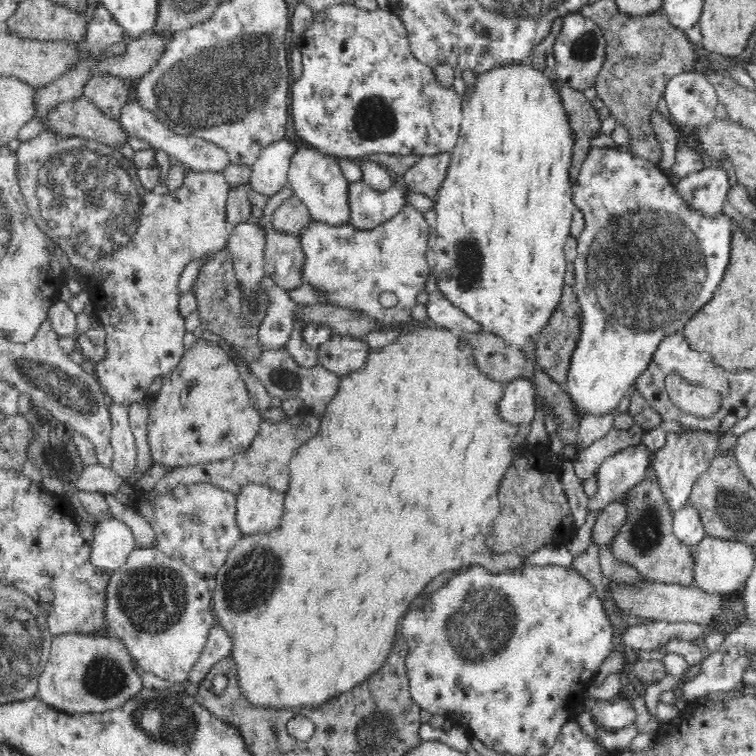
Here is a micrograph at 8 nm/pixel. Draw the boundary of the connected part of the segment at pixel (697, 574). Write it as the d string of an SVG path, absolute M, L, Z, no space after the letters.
M707 535L696 547L690 548L692 577L696 588L710 594L729 595L742 589L755 565L755 551L738 541L712 538Z

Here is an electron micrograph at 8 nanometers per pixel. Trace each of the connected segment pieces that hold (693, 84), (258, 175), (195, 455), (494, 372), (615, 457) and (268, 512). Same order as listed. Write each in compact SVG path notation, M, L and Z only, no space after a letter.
M694 70L672 76L666 82L664 98L677 128L707 125L715 119L719 103L714 86Z
M286 136L279 141L273 142L271 145L265 146L251 167L250 185L252 190L268 197L269 200L276 192L280 192L284 186L288 185L289 180L287 174L290 166L290 158L292 158L292 154L296 152L296 148L297 146L294 142Z
M209 334L198 338L190 350L184 351L182 360L176 368L164 376L157 395L150 406L150 416L147 418L147 441L153 464L163 465L170 470L233 457L252 444L263 421L260 412L251 402L245 380L236 362L223 349L222 343Z
M468 333L468 341L480 370L498 382L507 384L516 376L533 378L532 363L523 352L509 347L494 333Z
M638 444L636 448L632 448L632 446L622 448L622 450L614 452L612 456L608 456L606 460L603 460L602 464L596 468L595 477L596 483L598 483L598 490L596 494L589 499L588 509L602 509L610 503L614 503L616 500L620 500L626 490L630 490L632 486L636 486L638 482L642 482L642 478L644 478L644 474L646 474L646 466L648 466L650 456L651 454L647 446Z
M248 483L236 494L236 522L242 534L268 532L280 524L284 493Z

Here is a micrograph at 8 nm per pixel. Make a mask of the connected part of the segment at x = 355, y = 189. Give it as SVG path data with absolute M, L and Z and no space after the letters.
M401 178L384 192L374 190L363 180L348 182L349 222L362 230L386 222L400 212L405 202L404 190L407 189Z

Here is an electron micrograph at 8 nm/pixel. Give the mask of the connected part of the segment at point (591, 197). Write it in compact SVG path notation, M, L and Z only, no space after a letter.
M592 147L587 154L586 163L577 175L577 180L572 183L572 203L575 210L584 215L584 230L576 238L577 258L574 262L576 270L576 284L572 290L576 294L577 302L580 306L581 332L576 348L572 350L568 372L564 378L564 391L568 394L573 408L578 410L578 417L582 416L606 416L612 410L620 406L628 390L635 388L635 380L648 368L650 358L656 350L656 346L666 335L674 335L681 332L685 323L692 318L696 311L705 306L715 294L724 277L724 272L728 267L730 255L730 228L731 218L723 212L715 217L706 217L692 212L688 205L676 194L672 182L665 176L666 172L656 166L655 162L646 160L640 156L633 155L630 151L622 152L614 147Z

